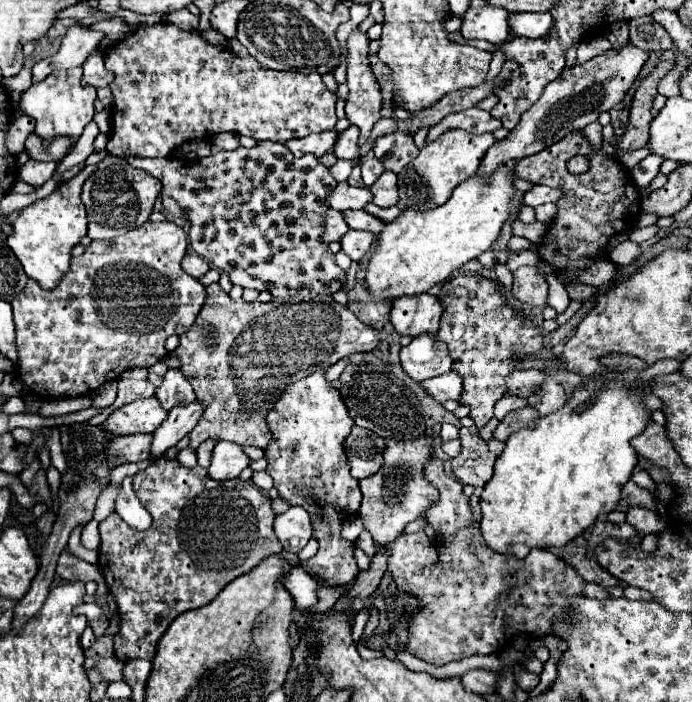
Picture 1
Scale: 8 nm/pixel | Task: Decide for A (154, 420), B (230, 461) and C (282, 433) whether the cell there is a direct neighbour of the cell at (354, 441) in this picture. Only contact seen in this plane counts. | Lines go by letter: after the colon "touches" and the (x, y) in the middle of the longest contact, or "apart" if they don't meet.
A: apart
B: apart
C: touches (347, 457)

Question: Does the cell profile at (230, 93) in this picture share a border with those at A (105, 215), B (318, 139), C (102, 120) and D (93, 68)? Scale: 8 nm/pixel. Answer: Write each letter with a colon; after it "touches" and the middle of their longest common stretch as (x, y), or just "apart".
A: touches (117, 156)
B: touches (308, 134)
C: touches (112, 120)
D: touches (109, 70)

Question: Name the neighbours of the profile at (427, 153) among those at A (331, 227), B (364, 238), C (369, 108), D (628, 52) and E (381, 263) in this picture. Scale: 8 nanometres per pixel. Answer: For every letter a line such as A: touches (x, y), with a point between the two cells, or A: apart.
A: apart
B: apart
C: apart
D: touches (483, 157)
E: touches (444, 202)

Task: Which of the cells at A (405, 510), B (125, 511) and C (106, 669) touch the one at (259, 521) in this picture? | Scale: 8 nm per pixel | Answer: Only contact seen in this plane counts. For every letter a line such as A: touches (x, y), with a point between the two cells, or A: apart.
A: apart
B: touches (141, 504)
C: touches (119, 658)

